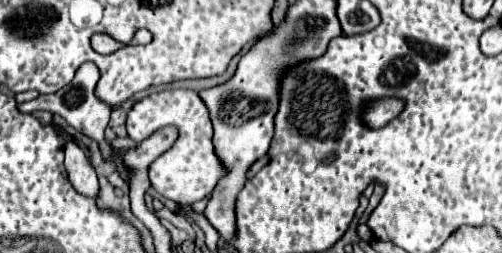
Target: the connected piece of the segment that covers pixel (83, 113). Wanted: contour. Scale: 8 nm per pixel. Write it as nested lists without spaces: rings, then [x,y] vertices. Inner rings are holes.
[[[84,62],[84,64],[76,70],[76,76],[74,76],[74,80],[72,80],[68,86],[60,88],[60,90],[54,92],[54,94],[38,96],[38,98],[34,98],[34,100],[30,100],[30,102],[24,102],[24,104],[20,104],[18,108],[20,108],[22,112],[48,110],[48,112],[52,112],[52,114],[58,114],[58,116],[62,116],[76,132],[82,132],[82,134],[86,134],[86,136],[90,136],[90,138],[94,138],[94,140],[100,142],[100,140],[104,138],[104,130],[106,130],[106,126],[108,126],[112,108],[108,108],[108,104],[100,102],[100,100],[94,96],[94,86],[96,86],[96,82],[98,82],[98,76],[100,76],[98,66],[96,66],[94,62]]]

